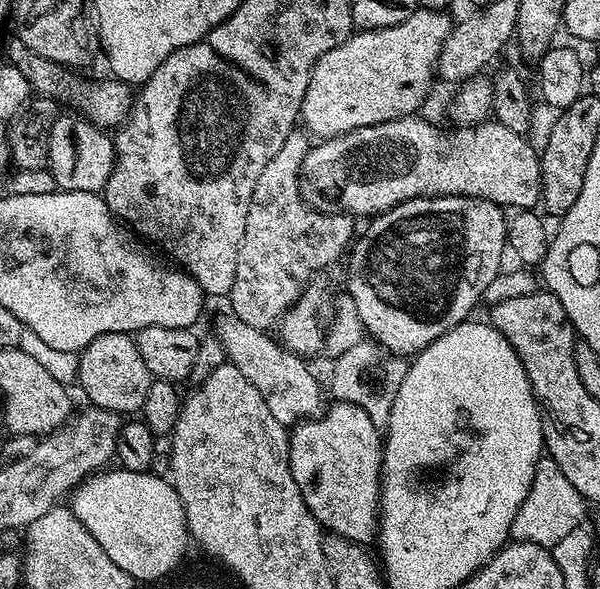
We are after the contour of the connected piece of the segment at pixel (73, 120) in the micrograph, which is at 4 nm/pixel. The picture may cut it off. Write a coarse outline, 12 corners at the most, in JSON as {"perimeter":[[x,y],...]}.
{"perimeter":[[78,113],[52,121],[58,190],[102,192],[115,141]]}

